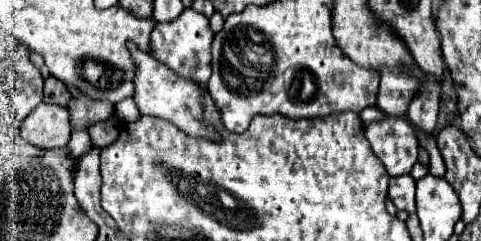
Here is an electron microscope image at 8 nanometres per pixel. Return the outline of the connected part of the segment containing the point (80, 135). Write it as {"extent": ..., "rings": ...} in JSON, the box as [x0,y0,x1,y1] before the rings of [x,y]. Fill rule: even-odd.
{"extent":[68,129,90,163],"rings":[[[74,129],[72,131],[72,139],[68,143],[68,149],[72,151],[72,159],[76,163],[76,159],[80,159],[80,155],[88,149],[88,143],[90,143],[90,135],[86,129]]]}

